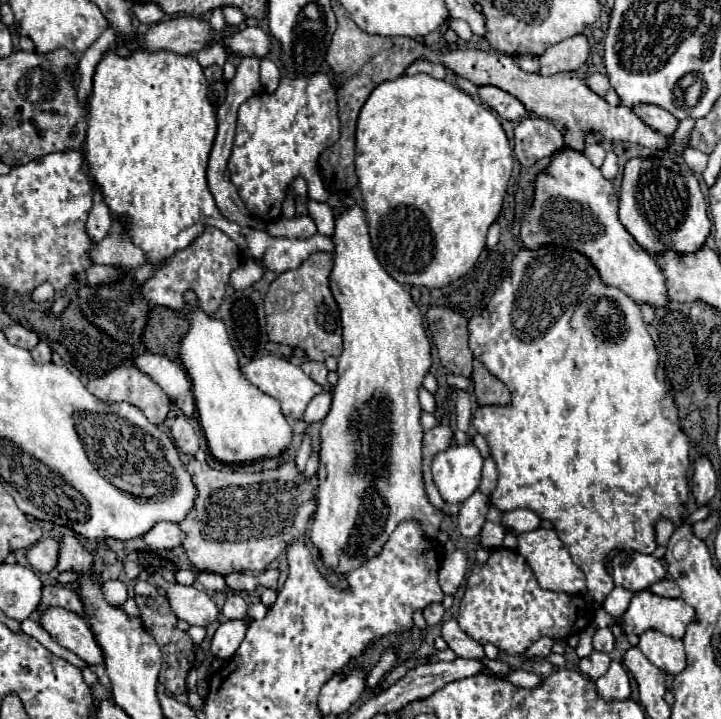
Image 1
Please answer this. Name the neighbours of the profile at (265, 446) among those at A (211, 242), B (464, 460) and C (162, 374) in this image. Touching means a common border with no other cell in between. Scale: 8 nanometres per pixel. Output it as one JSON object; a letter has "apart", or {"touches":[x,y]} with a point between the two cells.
{"A":{"touches":[197,300]},"B":"apart","C":{"touches":[191,387]}}

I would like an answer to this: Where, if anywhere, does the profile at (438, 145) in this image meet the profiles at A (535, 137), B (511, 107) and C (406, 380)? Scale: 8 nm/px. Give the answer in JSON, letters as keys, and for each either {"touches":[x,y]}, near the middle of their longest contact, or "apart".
{"A":{"touches":[514,155]},"B":{"touches":[490,108]},"C":{"touches":[375,253]}}

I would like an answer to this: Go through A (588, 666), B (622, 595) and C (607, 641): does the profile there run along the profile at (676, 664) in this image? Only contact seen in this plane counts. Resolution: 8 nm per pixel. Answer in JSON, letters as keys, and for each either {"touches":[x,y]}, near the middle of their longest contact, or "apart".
{"A":"apart","B":"apart","C":"apart"}

